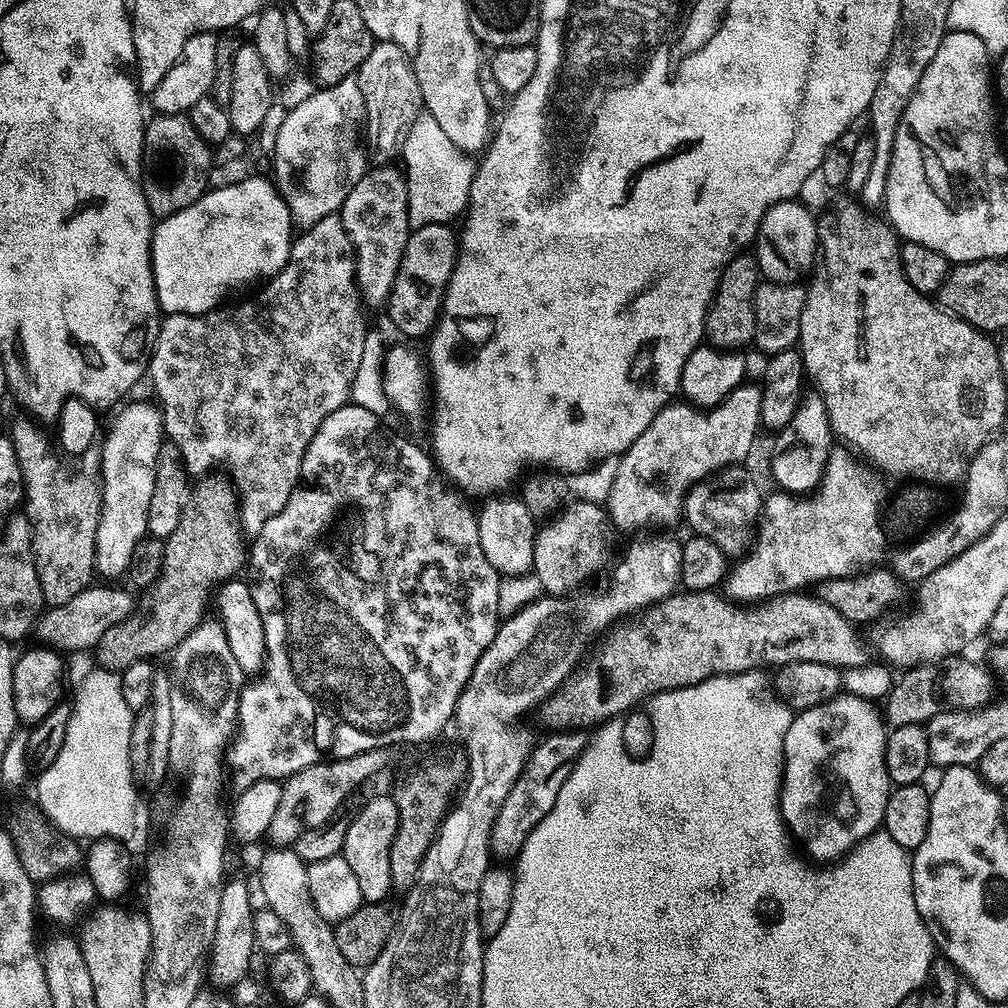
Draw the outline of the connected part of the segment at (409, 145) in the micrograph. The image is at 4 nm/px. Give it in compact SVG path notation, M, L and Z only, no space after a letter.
M427 114L420 115L410 126L402 153L402 171L408 182L408 226L409 229L446 224L465 215L470 198L470 186L474 171L473 159L458 150L454 142Z

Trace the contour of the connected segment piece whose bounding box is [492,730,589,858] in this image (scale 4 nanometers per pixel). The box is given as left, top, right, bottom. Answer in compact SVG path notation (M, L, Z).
M556 730L545 740L541 739L532 750L532 757L526 762L522 774L518 774L518 782L506 794L506 802L502 802L502 810L498 810L498 818L492 831L493 857L519 857L522 846L528 835L550 814L550 806L554 806L554 798L558 798L558 790L562 790L562 782L570 778L578 758L587 747L589 737L580 730Z

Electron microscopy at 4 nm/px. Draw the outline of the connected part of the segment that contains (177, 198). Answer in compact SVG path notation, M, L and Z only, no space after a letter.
M161 112L153 117L144 126L142 183L153 217L163 218L178 214L178 210L190 206L209 191L208 175L214 169L214 152L202 134L194 130L187 115Z

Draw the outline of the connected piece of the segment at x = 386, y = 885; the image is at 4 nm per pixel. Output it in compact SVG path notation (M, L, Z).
M391 795L376 796L364 804L364 809L349 819L346 830L346 842L342 855L350 862L350 870L358 881L358 890L362 890L362 898L370 904L387 901L388 892L393 891L390 878L390 846L394 842L394 834L398 830L398 806Z

